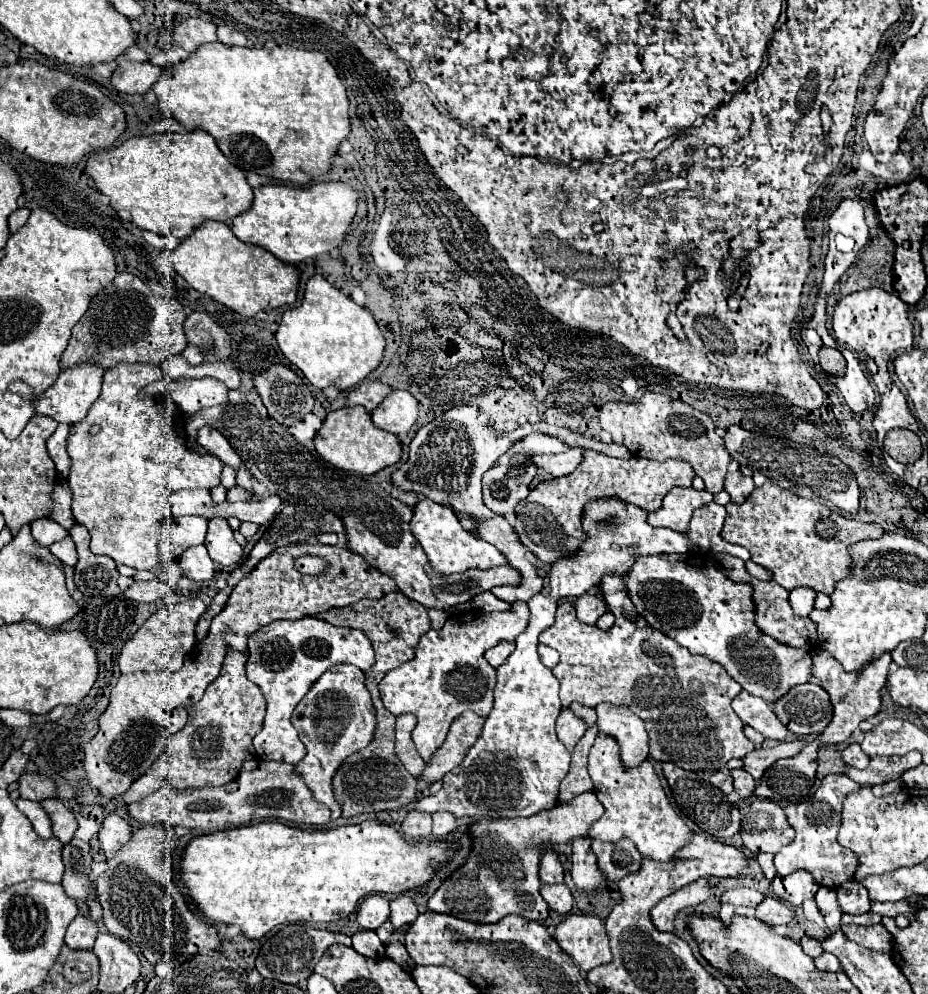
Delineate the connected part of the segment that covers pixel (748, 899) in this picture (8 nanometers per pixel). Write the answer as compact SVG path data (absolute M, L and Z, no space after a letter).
M739 887L739 889L729 889L719 897L721 903L729 903L735 907L755 907L759 901L763 901L763 893L755 891L755 889L747 889L747 887Z

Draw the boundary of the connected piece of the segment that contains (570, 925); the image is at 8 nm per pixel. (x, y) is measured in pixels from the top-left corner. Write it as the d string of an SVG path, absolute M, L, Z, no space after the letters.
M569 913L555 927L553 939L579 965L581 971L589 971L611 961L609 941L599 917Z

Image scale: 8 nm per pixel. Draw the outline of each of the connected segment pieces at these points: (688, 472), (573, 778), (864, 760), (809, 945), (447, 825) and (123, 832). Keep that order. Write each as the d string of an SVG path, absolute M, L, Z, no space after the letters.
M587 449L579 467L557 479L539 483L529 491L529 495L515 507L515 529L521 543L531 549L543 561L555 561L561 555L575 553L585 539L581 531L581 511L589 499L599 497L619 497L627 503L639 505L647 511L657 511L663 497L671 487L689 487L693 481L693 469L685 461L651 461L641 457L613 459L597 451Z
M593 725L589 731L585 731L583 739L577 743L575 751L571 753L571 769L559 785L559 803L569 803L573 797L581 795L583 791L593 791L593 783L587 773L587 757L595 737L597 737L597 727Z
M859 743L847 745L847 747L843 749L841 757L843 757L843 761L845 761L847 765L853 765L853 767L857 767L857 769L867 769L867 767L869 767L869 761L871 761L871 757L863 753L863 749L859 747Z
M807 935L801 939L801 947L803 947L803 951L805 951L809 957L813 957L813 959L823 953L821 943L819 943L817 939L813 939L813 937L807 937Z
M433 813L433 837L445 837L455 831L457 823L451 813Z
M115 813L107 815L99 831L99 843L103 853L107 857L113 857L129 839L131 839L131 825Z

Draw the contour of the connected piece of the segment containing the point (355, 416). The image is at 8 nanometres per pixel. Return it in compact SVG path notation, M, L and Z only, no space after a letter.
M341 407L337 411L331 411L323 427L317 431L315 439L315 451L331 465L335 465L341 471L357 473L357 475L373 475L381 471L387 465L393 465L401 459L401 443L393 433L381 431L373 425L371 415L361 407Z

